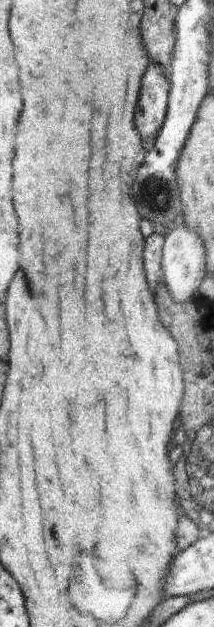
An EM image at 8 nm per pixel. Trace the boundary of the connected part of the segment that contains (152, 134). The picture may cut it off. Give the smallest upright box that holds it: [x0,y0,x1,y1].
[135,63,170,138]

